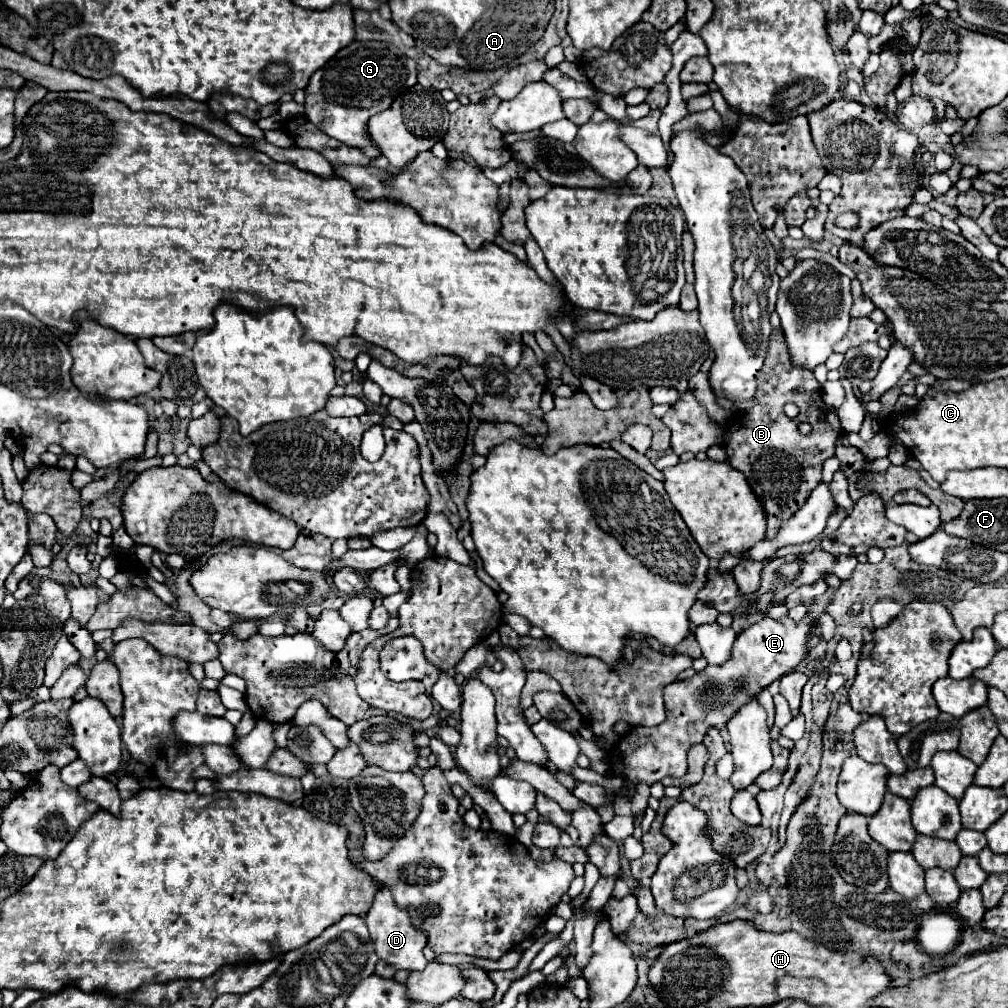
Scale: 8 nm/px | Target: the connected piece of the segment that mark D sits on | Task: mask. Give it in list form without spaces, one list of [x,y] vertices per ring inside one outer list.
[[[381,887],[375,895],[375,901],[365,917],[365,923],[369,927],[373,945],[375,945],[375,953],[379,959],[383,959],[385,963],[393,965],[395,969],[405,969],[405,971],[423,971],[423,967],[427,965],[427,959],[423,955],[423,947],[427,945],[427,935],[419,929],[415,929],[409,921],[409,915],[405,913],[405,909],[399,909],[397,903],[393,901],[391,893]]]

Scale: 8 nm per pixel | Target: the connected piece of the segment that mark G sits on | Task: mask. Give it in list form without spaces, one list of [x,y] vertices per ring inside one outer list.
[[[353,41],[343,47],[325,67],[313,73],[305,95],[305,111],[307,119],[315,123],[329,137],[361,149],[367,157],[375,159],[381,155],[379,147],[369,139],[367,121],[389,109],[389,103],[397,99],[397,95],[417,83],[417,67],[415,61],[405,57],[401,49],[387,41]]]

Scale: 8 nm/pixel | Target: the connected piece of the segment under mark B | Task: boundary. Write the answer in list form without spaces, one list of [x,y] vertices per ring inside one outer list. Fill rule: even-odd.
[[[779,329],[771,331],[769,337],[769,351],[761,369],[761,375],[757,377],[757,395],[755,395],[757,405],[747,409],[743,415],[739,415],[735,421],[731,421],[729,425],[735,427],[735,431],[729,433],[727,441],[725,441],[725,451],[729,455],[729,463],[733,467],[737,467],[751,483],[755,495],[759,497],[761,503],[765,503],[765,511],[767,511],[767,537],[775,537],[775,531],[805,503],[805,499],[811,495],[811,491],[821,483],[821,465],[827,457],[835,455],[835,445],[841,439],[843,431],[841,431],[841,423],[837,419],[837,411],[827,407],[821,399],[821,385],[817,383],[813,371],[801,371],[801,367],[793,367],[793,363],[789,363],[789,351],[785,347],[785,335]],[[797,399],[797,405],[801,407],[801,415],[797,419],[789,419],[784,411],[784,405],[788,402],[794,402]],[[809,421],[813,425],[811,435],[801,435],[797,425]]]

